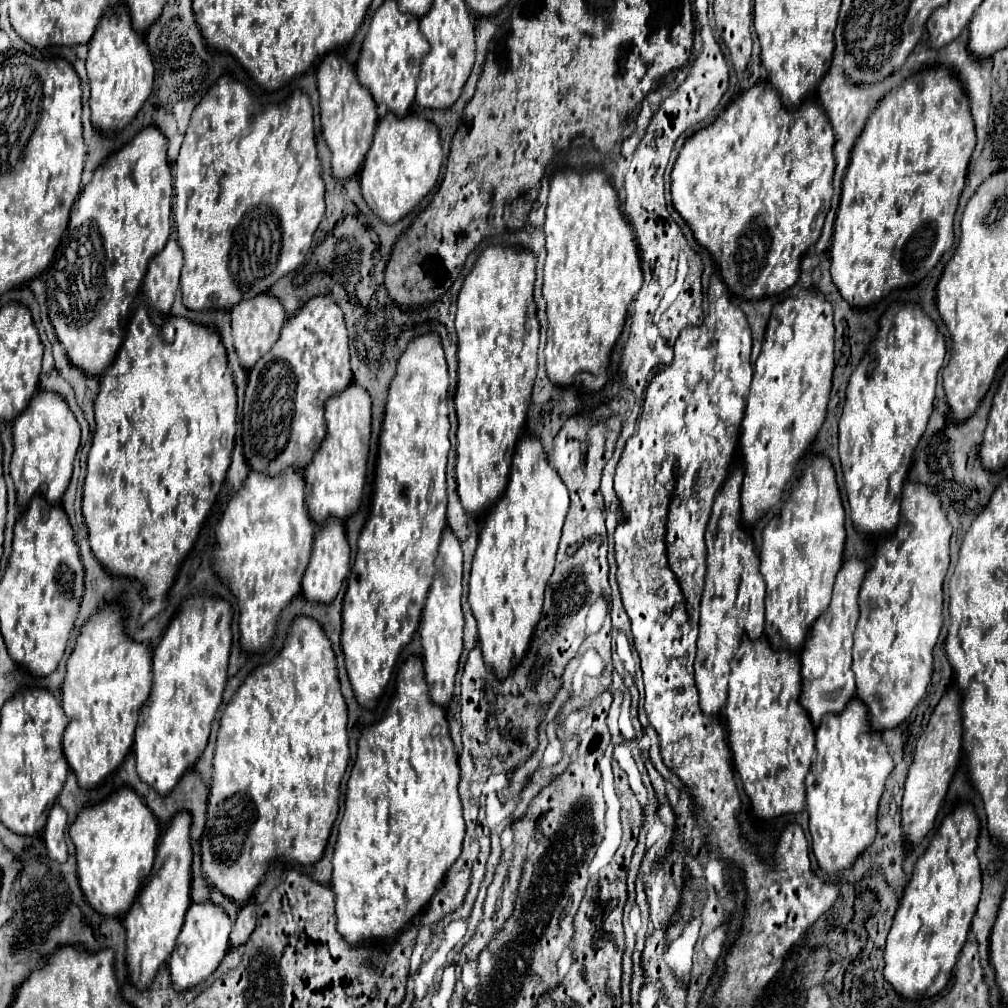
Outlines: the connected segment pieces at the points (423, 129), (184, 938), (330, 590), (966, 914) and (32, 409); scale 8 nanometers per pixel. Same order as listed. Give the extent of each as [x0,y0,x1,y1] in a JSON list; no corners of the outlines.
[[360,113,442,223],[168,901,232,991],[302,521,350,603],[884,803,982,1000],[10,391,80,509]]

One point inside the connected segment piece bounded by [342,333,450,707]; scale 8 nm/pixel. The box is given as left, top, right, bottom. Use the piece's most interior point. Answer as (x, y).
(394, 565)

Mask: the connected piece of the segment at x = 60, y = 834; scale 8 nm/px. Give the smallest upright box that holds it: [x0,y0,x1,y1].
[44,803,68,863]

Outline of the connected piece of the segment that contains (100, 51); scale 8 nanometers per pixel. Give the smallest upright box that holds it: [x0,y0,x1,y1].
[86,3,154,131]

